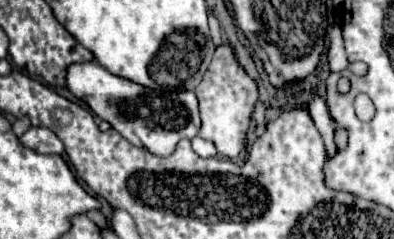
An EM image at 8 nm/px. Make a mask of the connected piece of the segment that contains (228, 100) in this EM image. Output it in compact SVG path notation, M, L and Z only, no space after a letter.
M220 46L204 74L204 80L194 90L200 102L200 118L202 128L200 136L210 140L222 158L234 160L246 146L246 132L250 126L250 114L258 100L256 82L244 72L244 68L236 62L230 46Z

